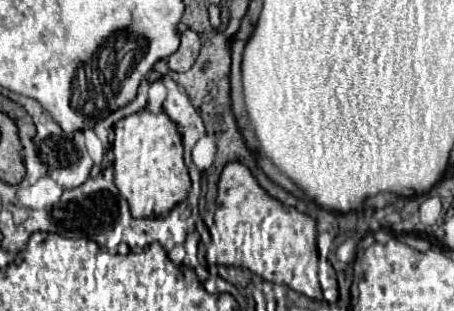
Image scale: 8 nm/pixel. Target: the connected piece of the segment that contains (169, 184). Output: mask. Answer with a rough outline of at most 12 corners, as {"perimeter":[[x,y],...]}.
{"perimeter":[[165,112],[115,124],[115,186],[133,218],[165,216],[191,180]]}

